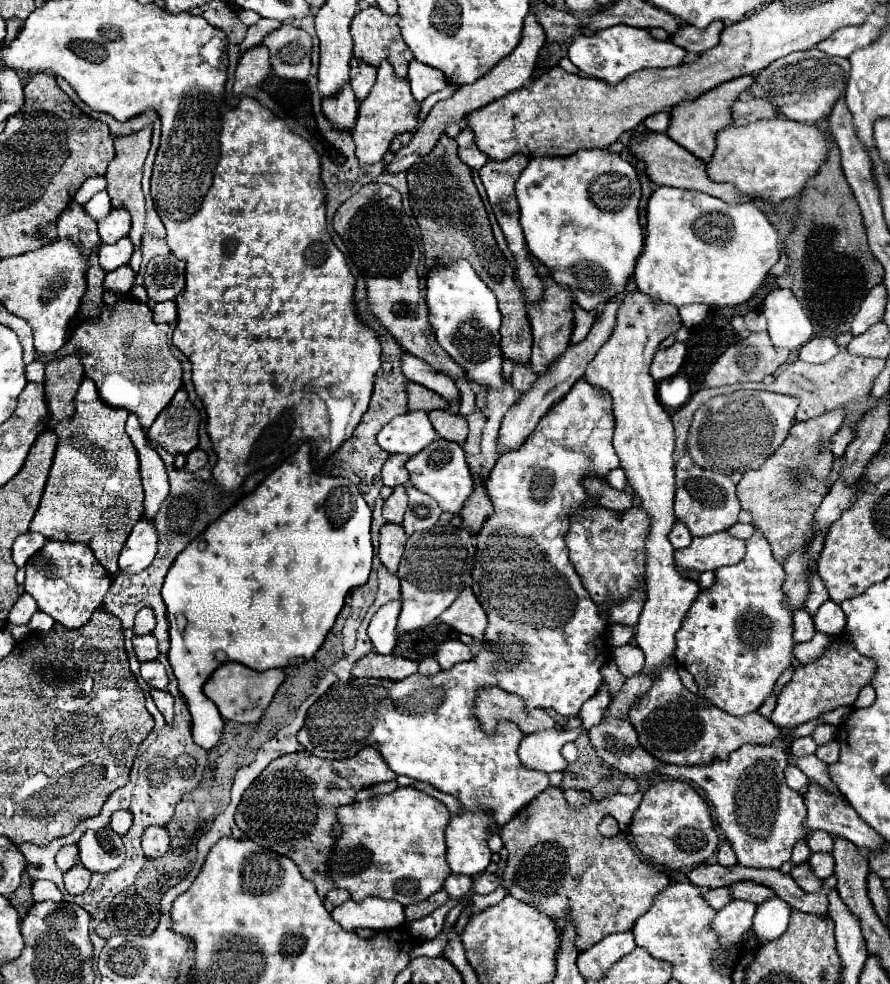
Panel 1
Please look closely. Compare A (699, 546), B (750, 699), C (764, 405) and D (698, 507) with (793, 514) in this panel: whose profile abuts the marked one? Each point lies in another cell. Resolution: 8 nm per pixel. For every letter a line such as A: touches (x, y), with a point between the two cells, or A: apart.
A: apart
B: touches (769, 545)
C: touches (773, 453)
D: touches (737, 497)

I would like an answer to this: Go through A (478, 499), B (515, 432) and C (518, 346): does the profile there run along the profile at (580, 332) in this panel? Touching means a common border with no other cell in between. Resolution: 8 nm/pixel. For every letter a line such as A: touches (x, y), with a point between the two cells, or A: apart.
A: apart
B: touches (586, 335)
C: apart

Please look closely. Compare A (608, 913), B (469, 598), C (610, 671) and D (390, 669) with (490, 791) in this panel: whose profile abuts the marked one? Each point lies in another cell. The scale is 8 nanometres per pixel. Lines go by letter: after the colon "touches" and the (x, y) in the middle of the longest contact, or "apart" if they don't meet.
A: touches (523, 807)
B: touches (483, 610)
C: touches (601, 667)
D: touches (385, 677)

